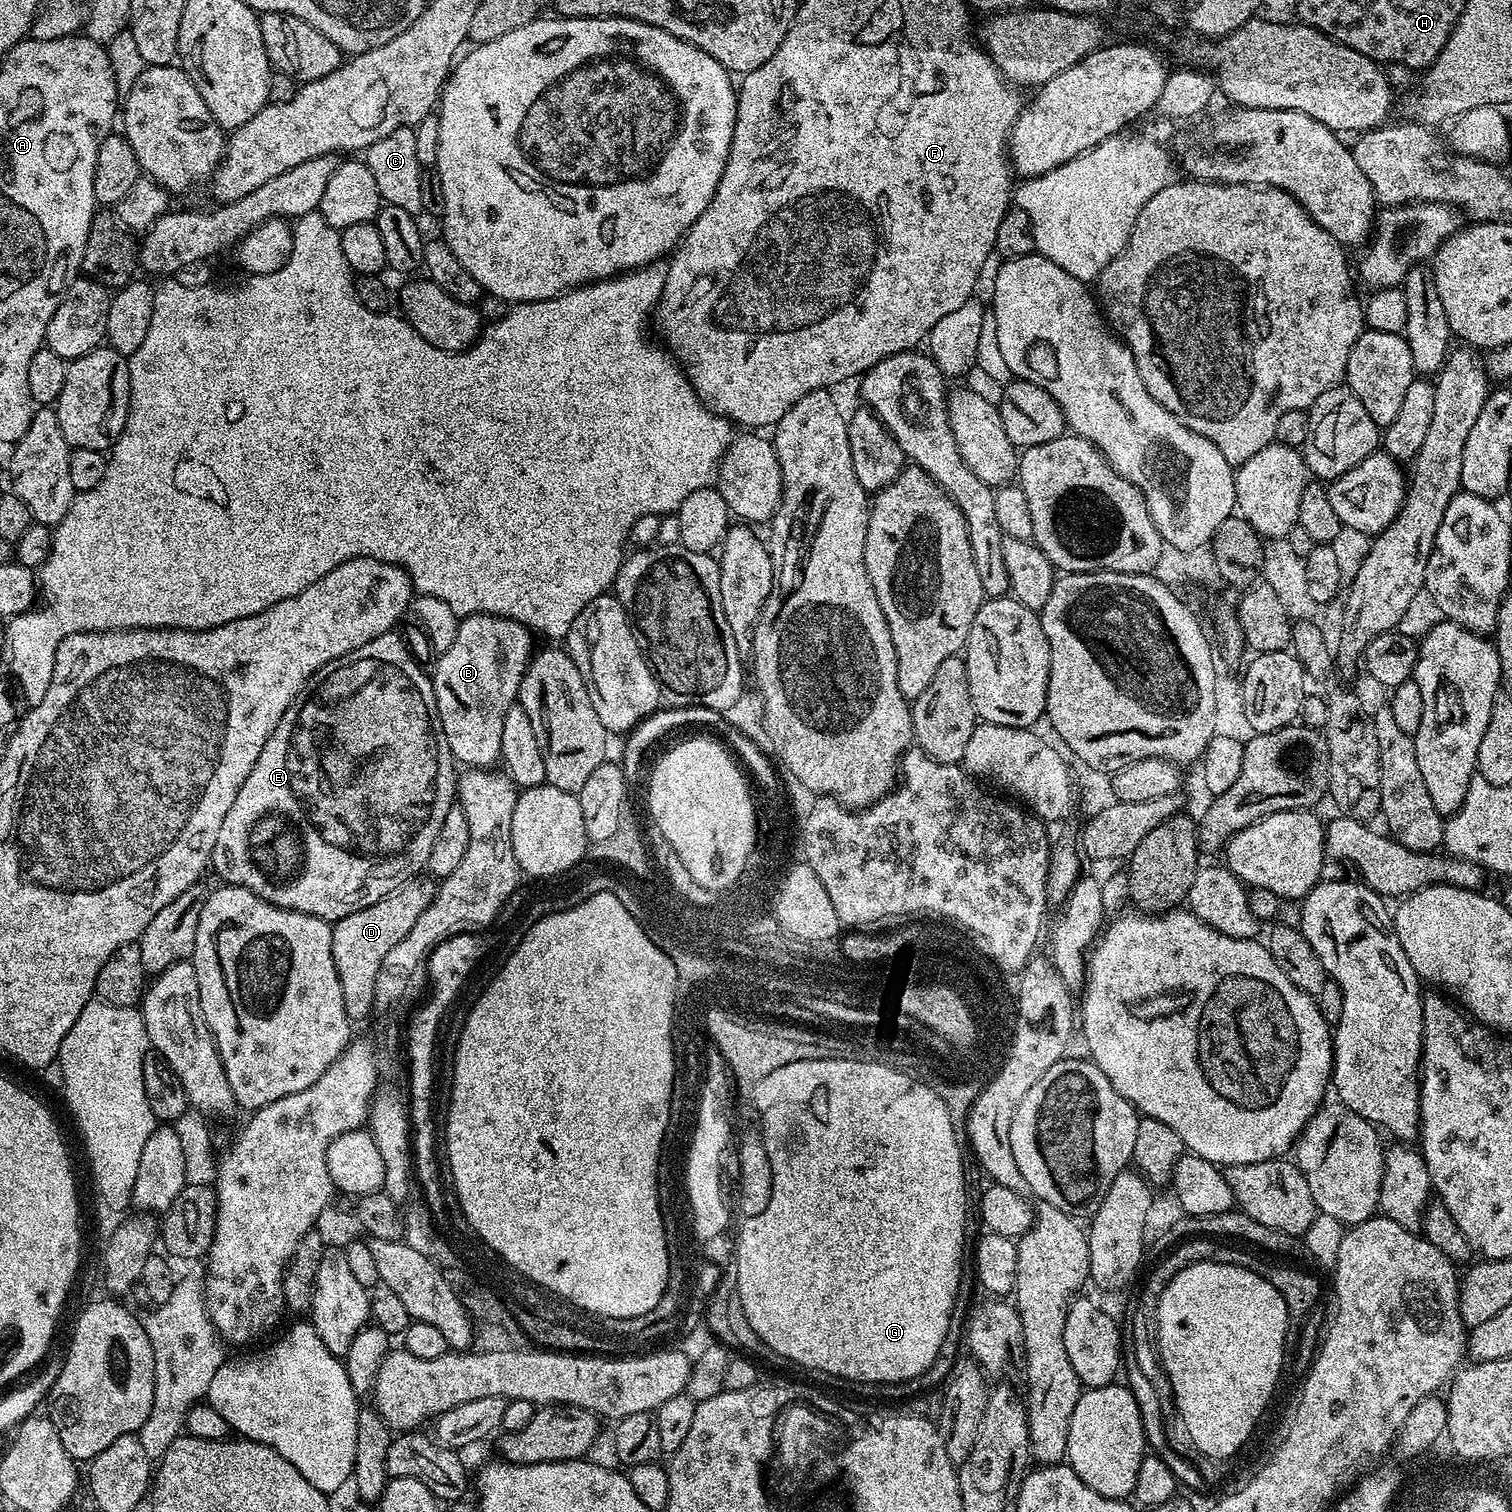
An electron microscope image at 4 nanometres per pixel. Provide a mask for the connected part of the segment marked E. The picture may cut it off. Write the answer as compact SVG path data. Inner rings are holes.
M399 631L387 632L318 669L286 714L282 714L274 734L270 734L266 746L262 746L254 770L246 774L246 782L242 782L238 798L234 798L234 806L230 806L226 818L222 818L222 830L218 830L218 842L214 842L212 851L211 871L216 871L225 885L250 890L258 894L258 898L279 908L310 914L329 922L341 920L346 914L354 914L354 910L374 906L378 898L386 898L390 890L425 871L434 838L438 838L438 830L442 830L442 821L446 819L446 810L453 808L457 799L457 783L458 765L452 759L452 751L438 718L429 673L412 659Z

